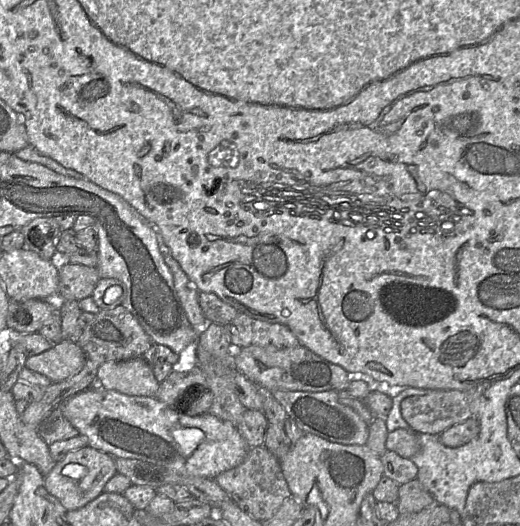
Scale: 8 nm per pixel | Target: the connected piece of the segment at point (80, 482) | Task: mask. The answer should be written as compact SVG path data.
M86 445L68 452L62 460L56 462L54 468L45 475L45 486L66 510L76 510L104 492L105 484L116 473L112 455Z

